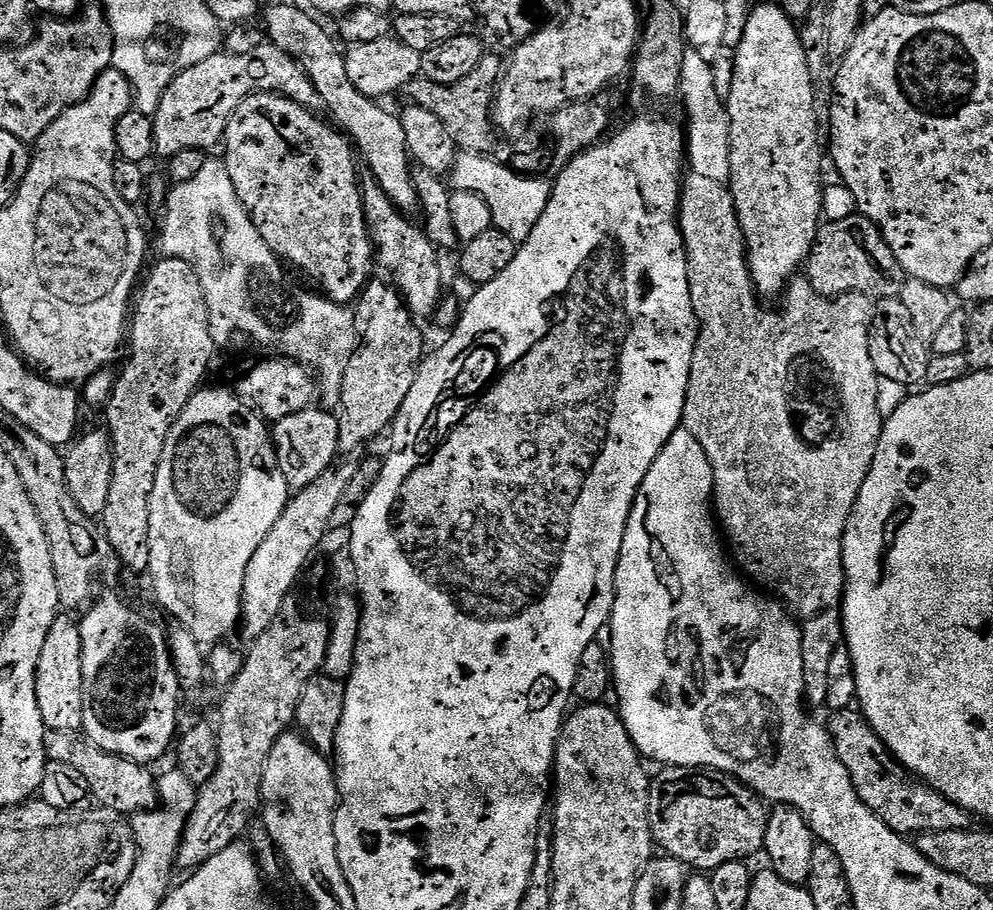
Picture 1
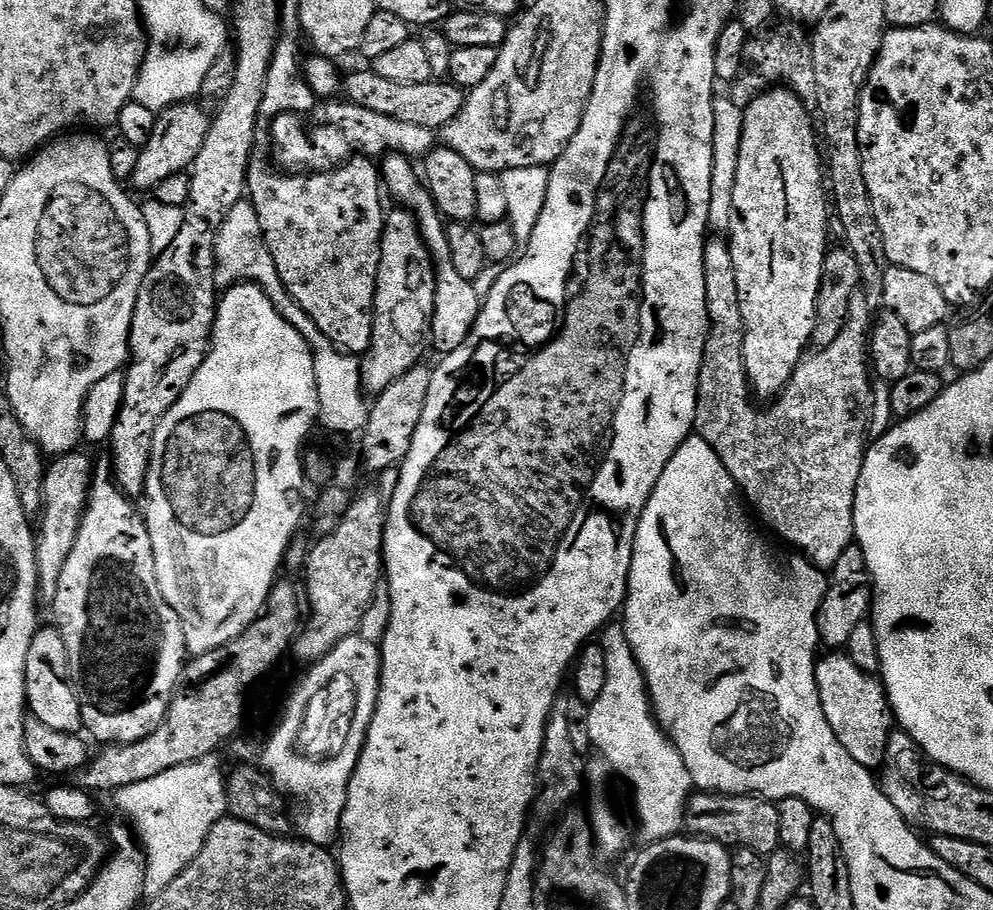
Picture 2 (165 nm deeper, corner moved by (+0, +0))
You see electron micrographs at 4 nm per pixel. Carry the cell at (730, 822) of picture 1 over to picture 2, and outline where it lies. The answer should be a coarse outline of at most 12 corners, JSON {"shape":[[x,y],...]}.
{"shape":[[689,795],[693,836],[767,854],[781,847],[777,805]]}

